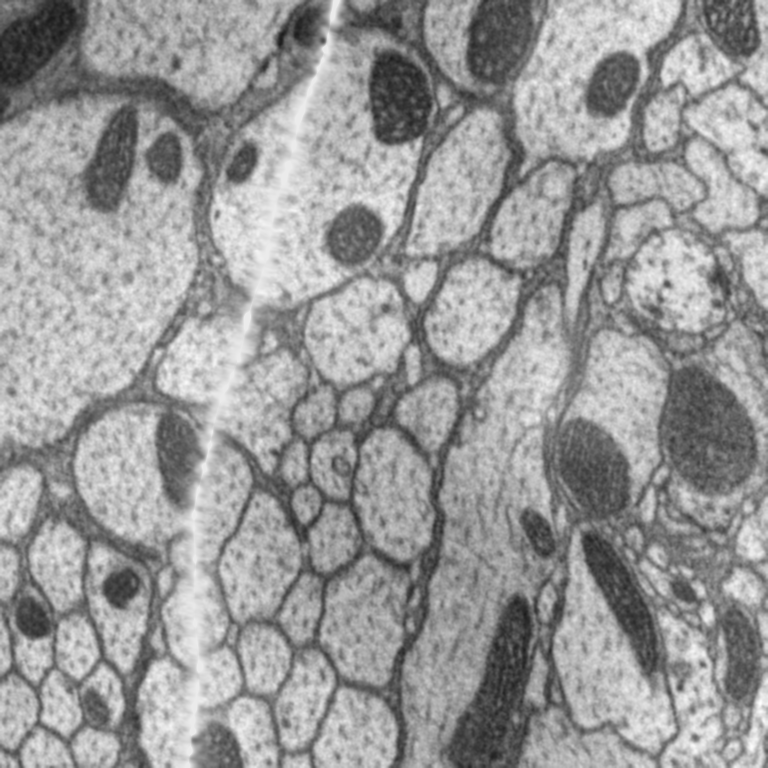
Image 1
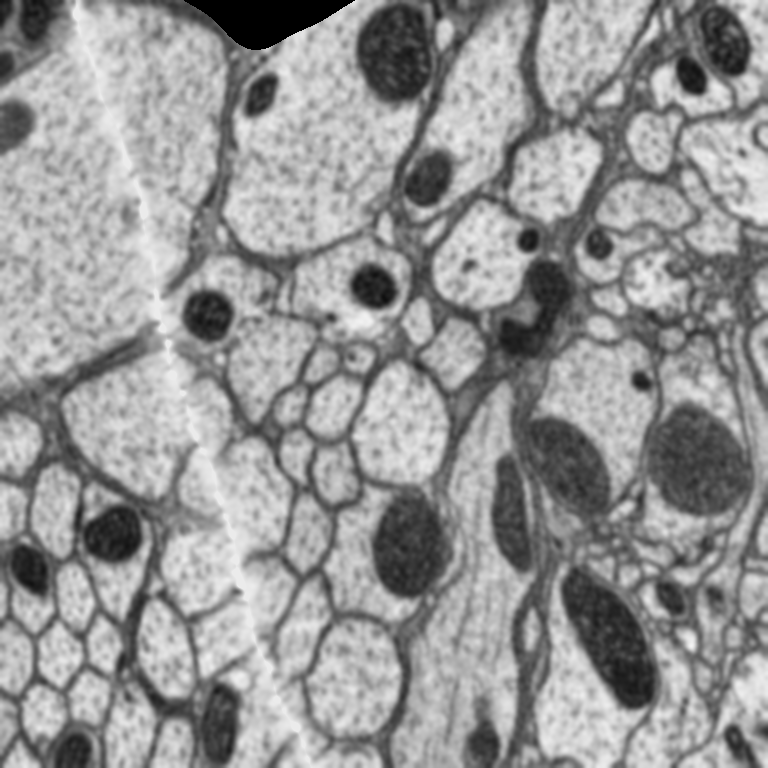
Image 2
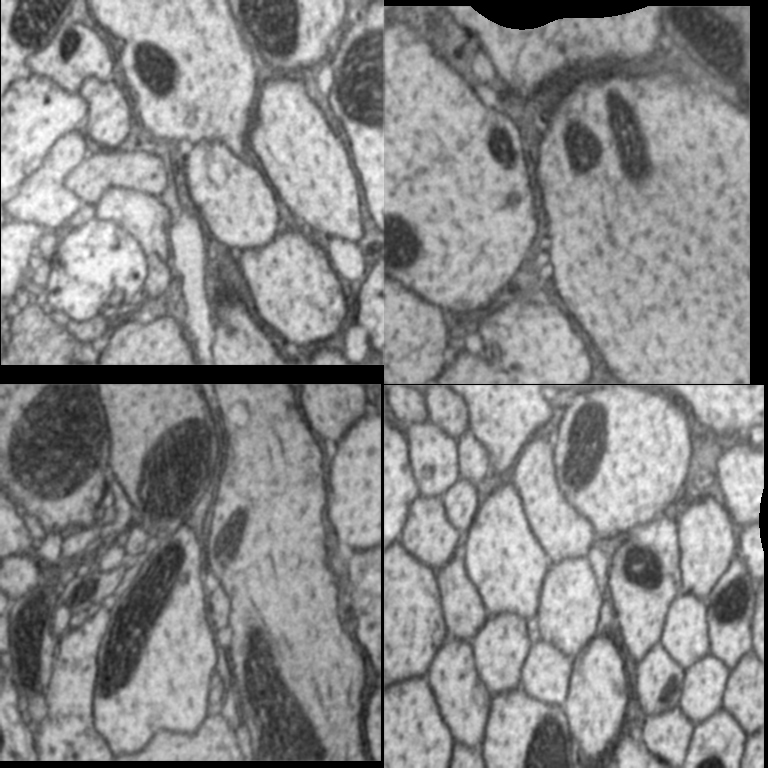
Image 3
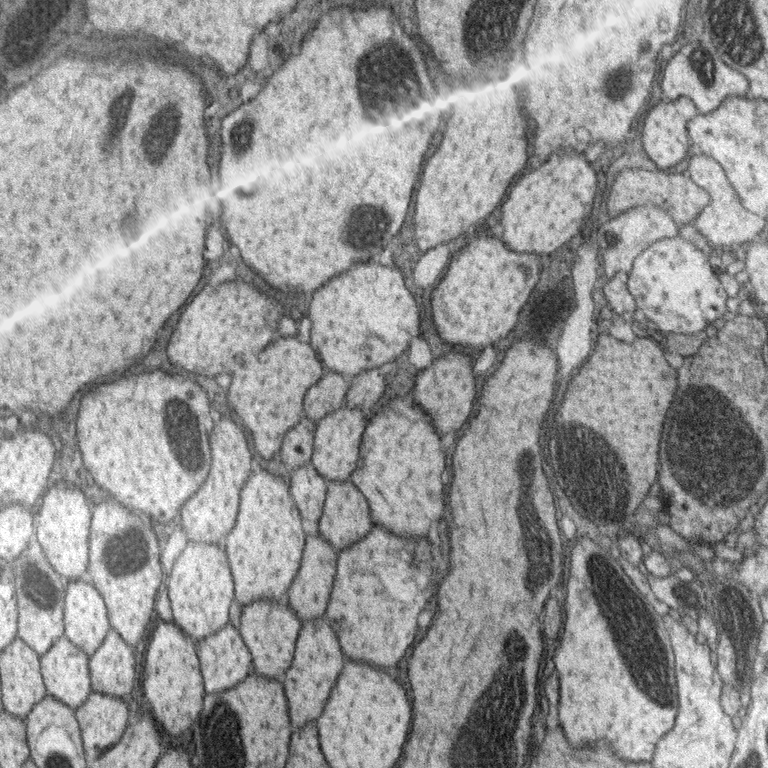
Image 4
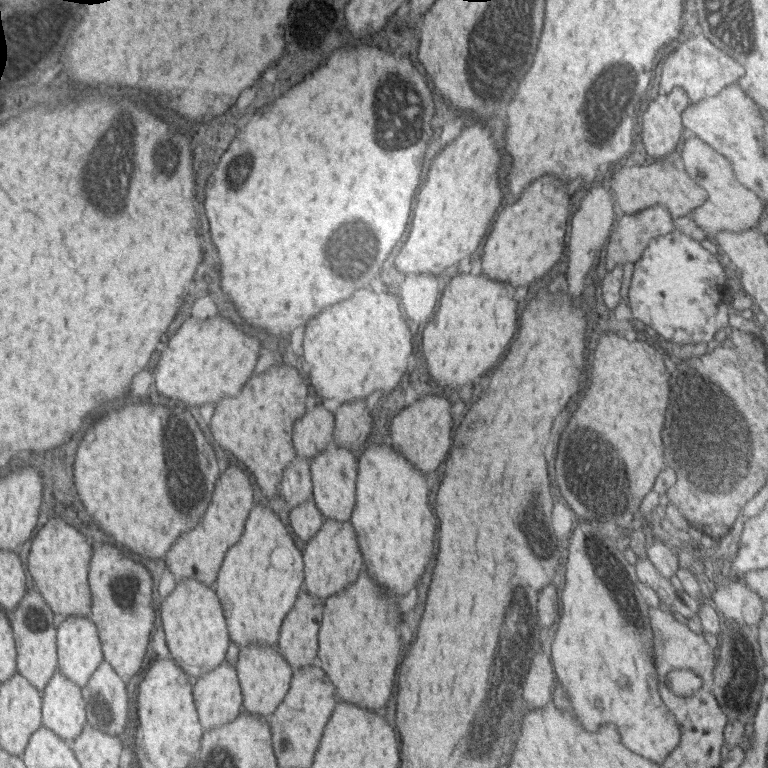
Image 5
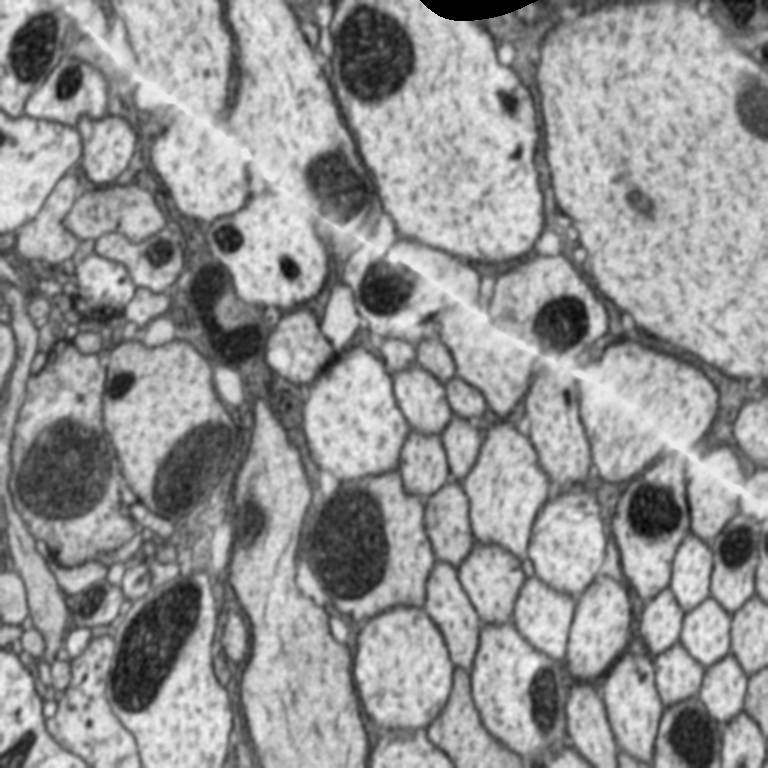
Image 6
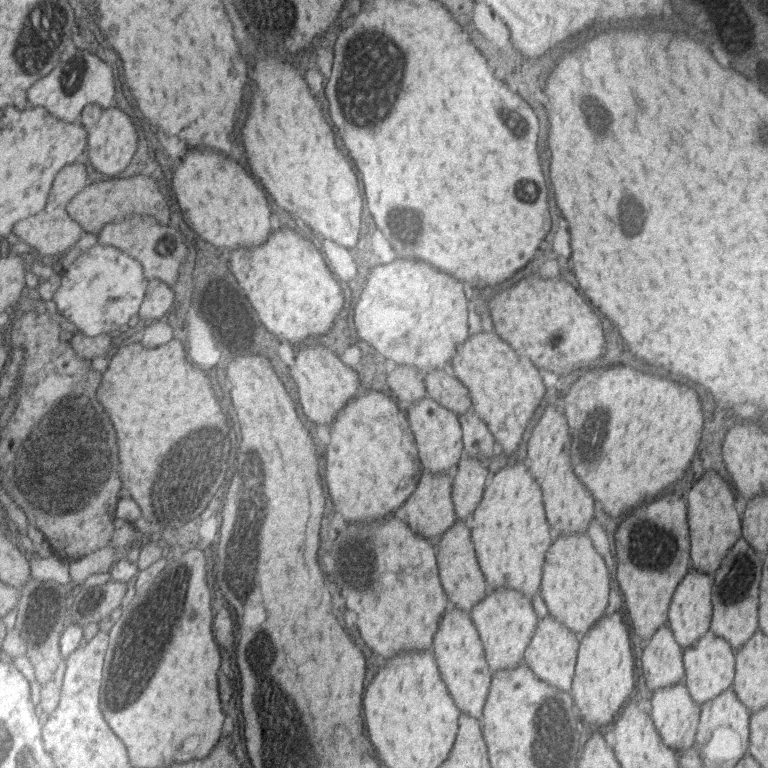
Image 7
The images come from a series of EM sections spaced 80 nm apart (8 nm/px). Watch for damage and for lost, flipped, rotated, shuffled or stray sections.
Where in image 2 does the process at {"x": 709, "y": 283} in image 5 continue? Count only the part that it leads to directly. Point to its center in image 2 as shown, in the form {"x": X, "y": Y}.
{"x": 648, "y": 284}

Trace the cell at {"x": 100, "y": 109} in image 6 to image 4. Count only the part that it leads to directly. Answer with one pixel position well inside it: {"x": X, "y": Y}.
{"x": 698, "y": 72}

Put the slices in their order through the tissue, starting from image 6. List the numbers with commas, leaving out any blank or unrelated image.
6, 2, 7, 4, 3, 1, 5

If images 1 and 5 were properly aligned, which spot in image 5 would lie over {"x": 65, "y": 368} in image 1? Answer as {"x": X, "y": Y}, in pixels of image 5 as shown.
{"x": 66, "y": 361}

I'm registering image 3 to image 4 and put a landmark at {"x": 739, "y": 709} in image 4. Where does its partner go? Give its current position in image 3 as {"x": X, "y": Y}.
{"x": 33, "y": 705}

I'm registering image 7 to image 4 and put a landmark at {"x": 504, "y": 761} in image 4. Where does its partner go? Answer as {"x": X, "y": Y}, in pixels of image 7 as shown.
{"x": 271, "y": 765}

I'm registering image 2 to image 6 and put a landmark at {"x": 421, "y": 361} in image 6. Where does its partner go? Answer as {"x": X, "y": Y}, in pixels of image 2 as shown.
{"x": 338, "y": 358}

